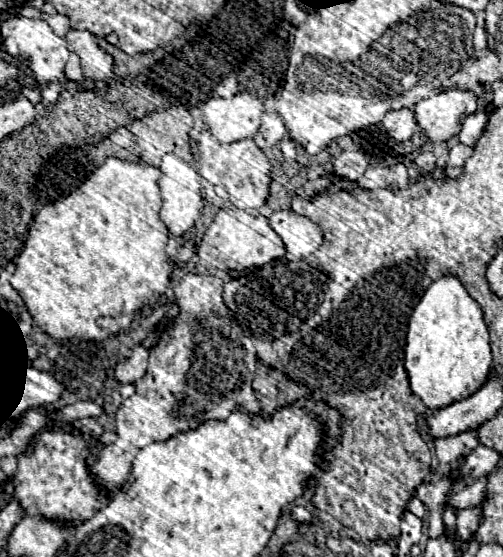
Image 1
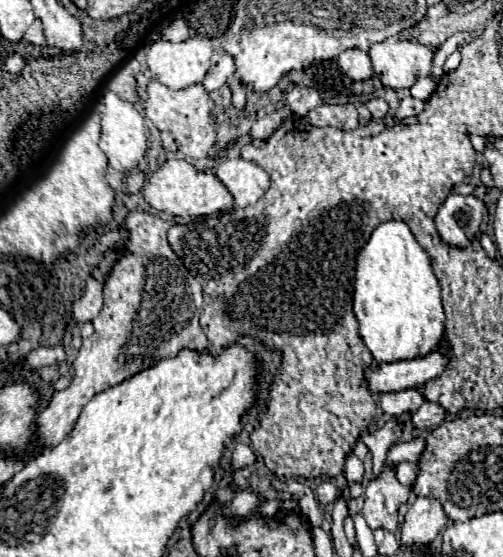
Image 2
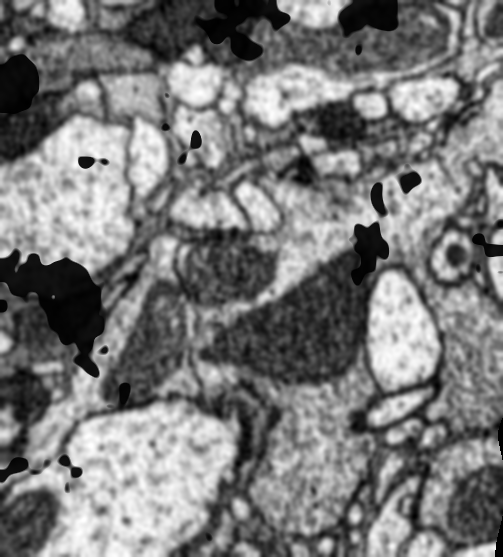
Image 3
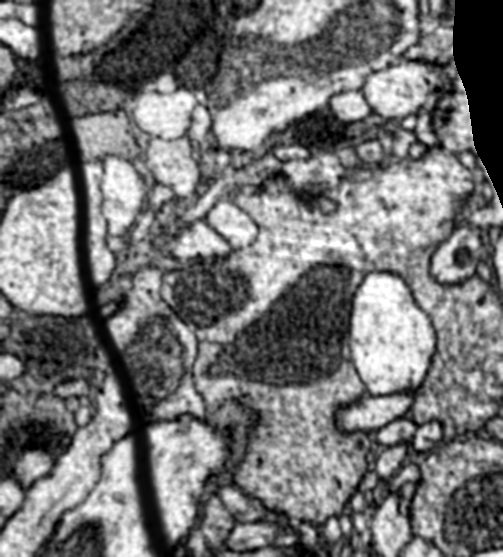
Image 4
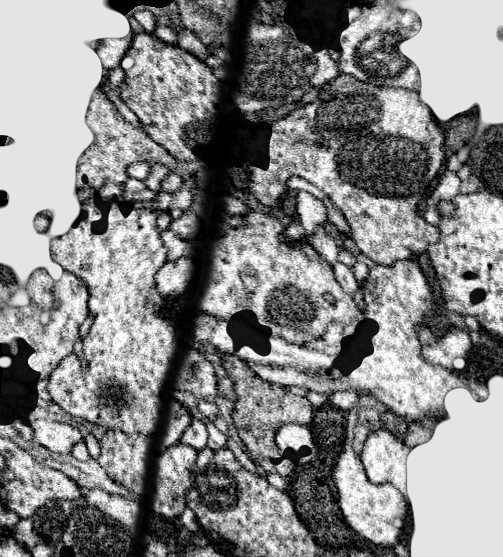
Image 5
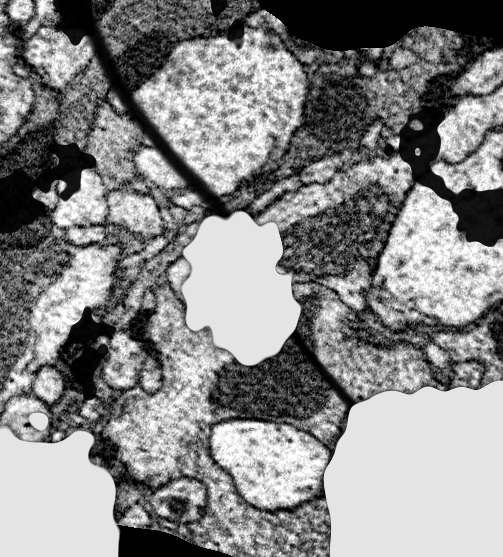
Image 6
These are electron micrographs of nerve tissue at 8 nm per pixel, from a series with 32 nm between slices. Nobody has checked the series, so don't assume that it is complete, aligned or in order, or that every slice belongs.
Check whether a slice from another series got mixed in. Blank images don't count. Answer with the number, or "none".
5

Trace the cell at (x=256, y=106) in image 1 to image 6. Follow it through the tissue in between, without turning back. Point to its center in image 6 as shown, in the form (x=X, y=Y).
(x=83, y=201)

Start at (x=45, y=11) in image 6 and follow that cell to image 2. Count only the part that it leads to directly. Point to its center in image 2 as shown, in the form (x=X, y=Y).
(x=13, y=15)

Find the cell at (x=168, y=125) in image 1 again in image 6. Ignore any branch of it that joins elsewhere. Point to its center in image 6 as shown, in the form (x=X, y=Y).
(x=114, y=140)

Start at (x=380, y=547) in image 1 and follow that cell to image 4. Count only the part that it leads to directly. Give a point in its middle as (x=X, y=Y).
(x=332, y=531)

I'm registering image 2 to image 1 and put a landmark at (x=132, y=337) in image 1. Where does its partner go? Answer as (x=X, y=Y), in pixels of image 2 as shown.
(x=82, y=264)

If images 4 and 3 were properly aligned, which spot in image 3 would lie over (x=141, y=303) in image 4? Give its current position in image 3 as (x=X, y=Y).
(x=154, y=275)

